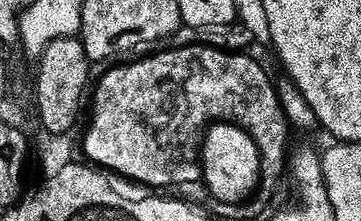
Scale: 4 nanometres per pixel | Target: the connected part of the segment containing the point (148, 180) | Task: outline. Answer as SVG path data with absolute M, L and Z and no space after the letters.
M202 45L189 47L168 47L157 55L136 59L133 63L120 61L96 83L96 92L91 92L92 116L84 131L85 160L91 161L105 172L117 171L136 183L145 183L148 189L164 189L175 183L192 183L201 178L200 145L204 132L217 121L233 123L242 128L256 142L260 150L260 182L258 196L268 203L280 187L280 178L286 175L290 154L288 119L282 113L282 105L276 96L273 76L264 72L264 67L248 53L219 51Z

